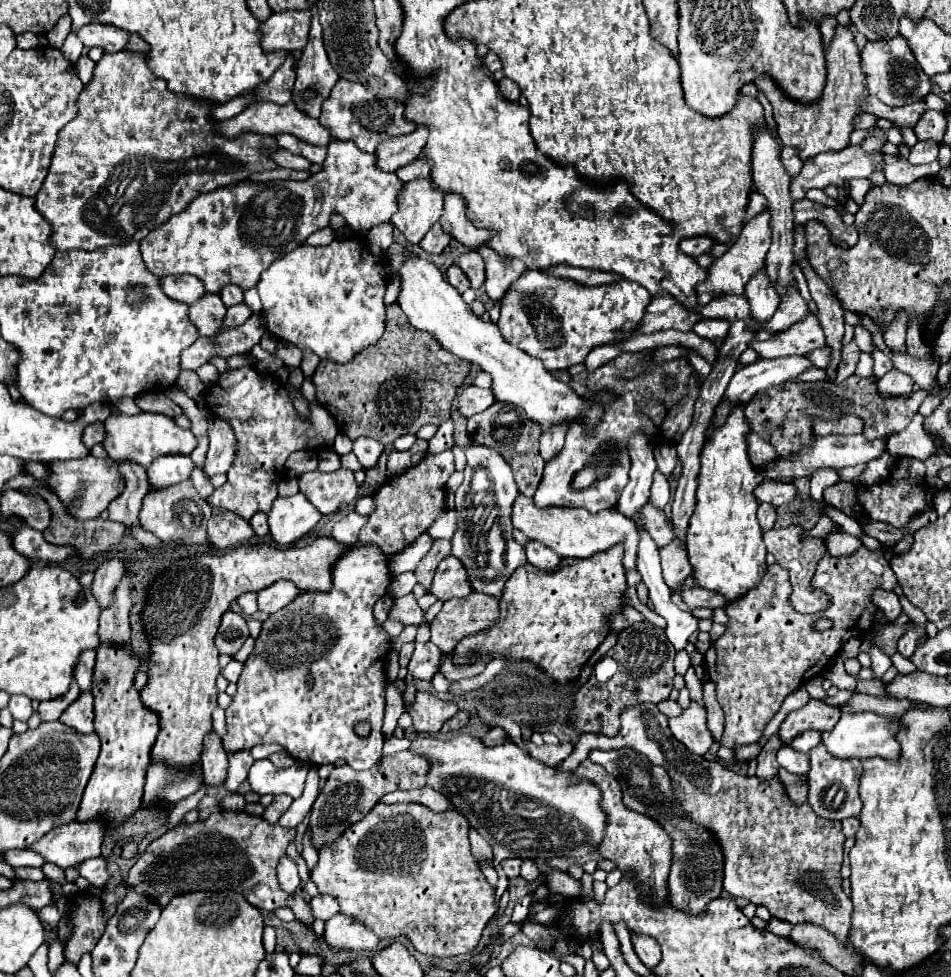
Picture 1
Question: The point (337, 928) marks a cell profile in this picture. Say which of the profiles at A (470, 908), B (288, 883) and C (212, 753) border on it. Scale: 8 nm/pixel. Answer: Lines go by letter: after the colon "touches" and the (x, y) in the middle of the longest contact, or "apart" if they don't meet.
A: touches (361, 922)
B: apart
C: apart

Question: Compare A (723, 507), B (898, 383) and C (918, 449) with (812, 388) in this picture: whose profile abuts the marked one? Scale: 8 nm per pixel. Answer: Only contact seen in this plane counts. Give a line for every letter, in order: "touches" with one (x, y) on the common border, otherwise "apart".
A: touches (746, 419)
B: touches (890, 396)
C: touches (905, 427)

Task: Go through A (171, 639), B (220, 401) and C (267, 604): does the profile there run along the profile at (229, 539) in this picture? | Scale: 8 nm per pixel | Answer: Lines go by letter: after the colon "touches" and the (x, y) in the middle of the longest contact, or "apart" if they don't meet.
A: touches (234, 548)
B: touches (231, 511)
C: apart

